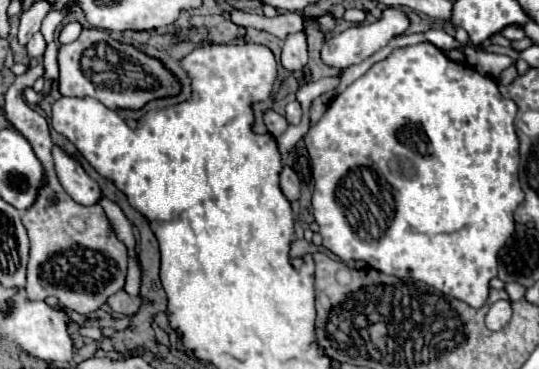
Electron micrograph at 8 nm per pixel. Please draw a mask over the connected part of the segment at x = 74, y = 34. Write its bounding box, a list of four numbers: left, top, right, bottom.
[59,21,83,44]

